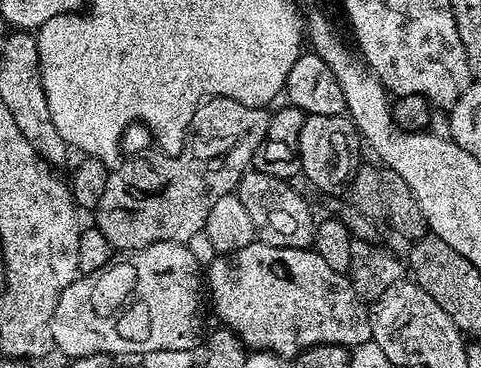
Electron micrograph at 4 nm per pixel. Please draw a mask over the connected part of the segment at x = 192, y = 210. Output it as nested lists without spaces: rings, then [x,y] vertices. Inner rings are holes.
[[[225,96],[205,99],[196,109],[190,135],[178,155],[168,157],[159,150],[144,152],[109,175],[100,205],[94,210],[94,227],[120,254],[142,250],[154,242],[192,242],[203,233],[214,202],[235,193],[271,117],[267,107],[246,106]]]

